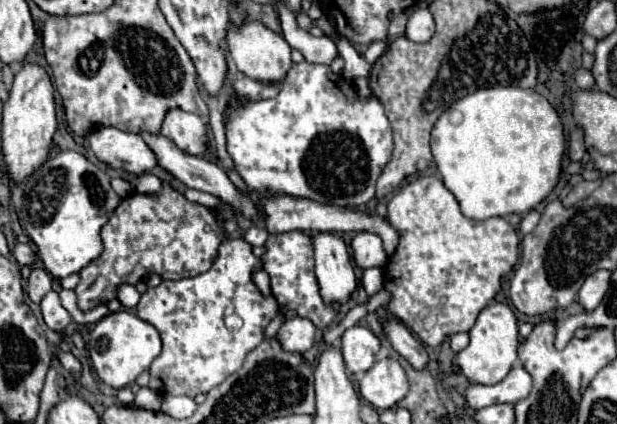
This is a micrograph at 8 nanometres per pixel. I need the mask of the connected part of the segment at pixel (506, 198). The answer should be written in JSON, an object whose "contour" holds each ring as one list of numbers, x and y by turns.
{"contour":[[481,89,459,99,447,109,431,131,431,151,443,183,455,195,465,217,491,219,513,213,529,213,557,185,565,155,563,123,553,105,531,89]]}

